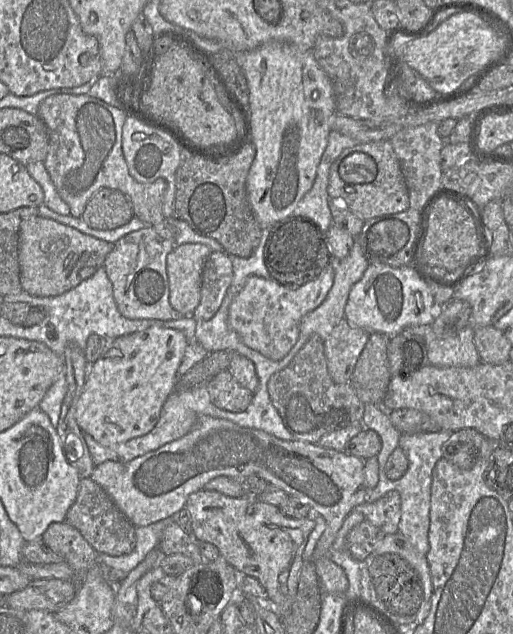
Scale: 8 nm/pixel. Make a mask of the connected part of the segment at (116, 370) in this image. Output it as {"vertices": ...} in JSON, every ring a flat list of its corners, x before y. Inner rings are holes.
{"vertices":[[156,326,111,339,101,357,89,366,75,412,75,419,81,431,91,435,104,447,125,443,151,432,160,418,164,403,176,390,177,371,189,342,179,330]]}

